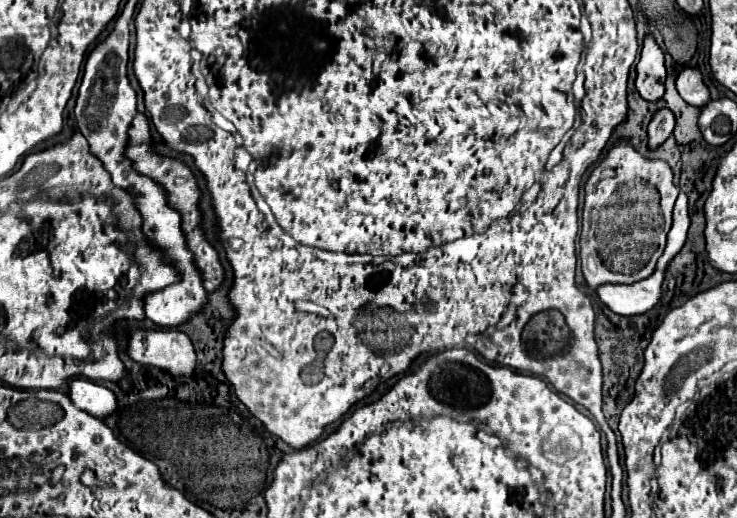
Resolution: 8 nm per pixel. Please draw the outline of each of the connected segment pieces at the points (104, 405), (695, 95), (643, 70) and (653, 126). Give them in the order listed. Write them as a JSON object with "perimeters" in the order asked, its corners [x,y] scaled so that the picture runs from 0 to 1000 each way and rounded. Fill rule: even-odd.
{"perimeters":[[[[117,730],[98,734],[92,741],[90,761],[103,788],[109,788],[130,807],[141,807],[157,792],[157,764],[147,749],[133,745]]],[[[925,131],[925,139],[917,151],[917,174],[920,181],[939,205],[953,208],[963,193],[963,178],[953,158],[953,143],[947,131]]],[[[877,69],[874,77],[863,139],[866,139],[863,174],[868,178],[868,185],[879,197],[893,197],[901,185],[904,131],[901,131],[901,104],[885,69]]],[[[896,212],[887,220],[882,243],[879,243],[879,286],[890,290],[904,274],[904,266],[915,251],[915,220],[906,212]]]]}

